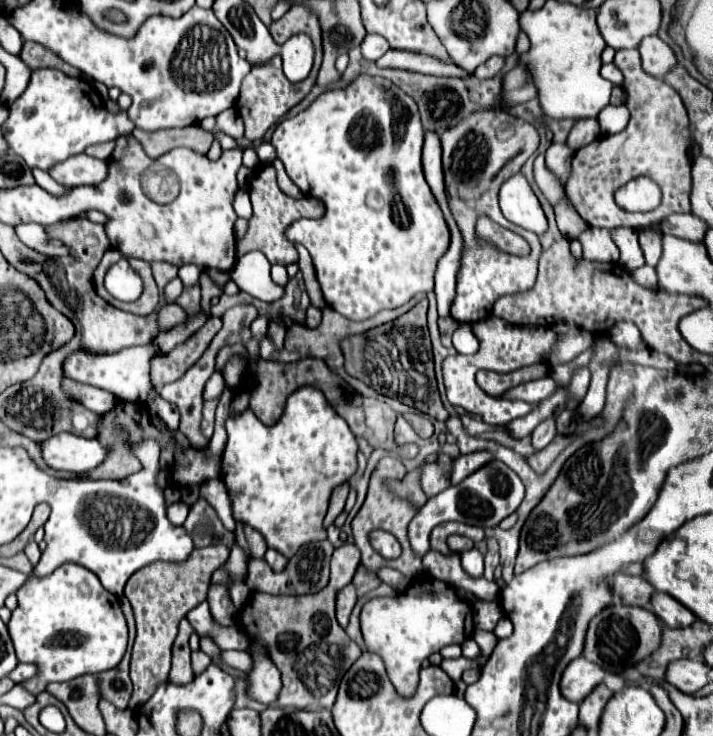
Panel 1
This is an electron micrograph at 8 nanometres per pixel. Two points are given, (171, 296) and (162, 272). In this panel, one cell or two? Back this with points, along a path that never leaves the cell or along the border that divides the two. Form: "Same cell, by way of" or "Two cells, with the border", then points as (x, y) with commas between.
Two cells, with the border (168, 303), (165, 302), (165, 286), (173, 278), (178, 277)

